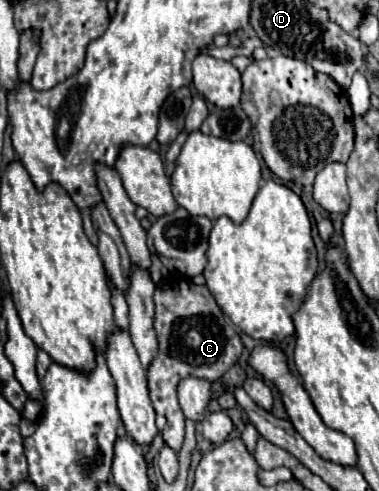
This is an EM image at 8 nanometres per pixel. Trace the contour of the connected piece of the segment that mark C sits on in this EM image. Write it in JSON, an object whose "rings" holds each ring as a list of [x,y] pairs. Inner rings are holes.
{"rings":[[[172,273],[156,287],[154,303],[156,303],[154,329],[158,335],[160,353],[152,363],[152,369],[148,369],[148,389],[156,413],[162,413],[168,419],[162,431],[164,441],[170,449],[178,453],[184,443],[184,415],[176,397],[178,381],[188,375],[204,377],[210,381],[220,379],[224,371],[228,371],[236,363],[244,347],[240,335],[222,315],[220,307],[216,305],[206,285],[202,287],[194,285],[192,279]]]}

